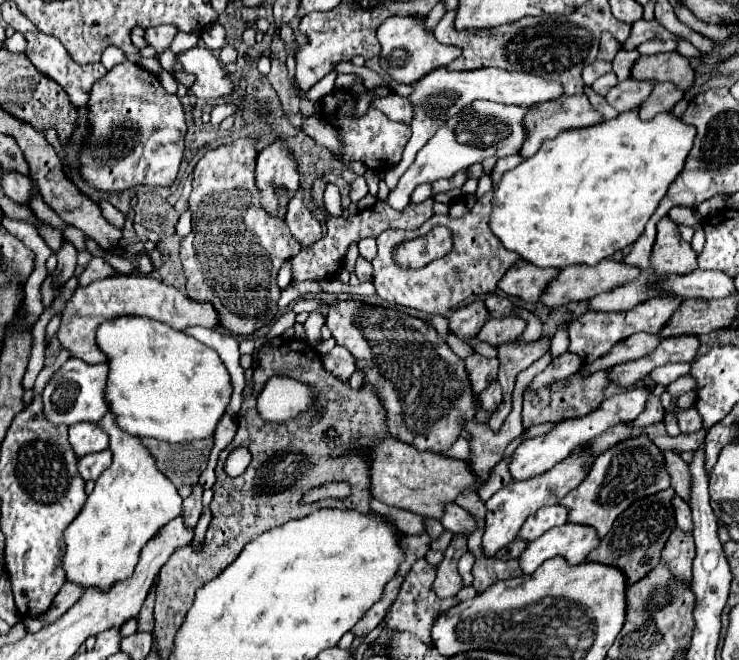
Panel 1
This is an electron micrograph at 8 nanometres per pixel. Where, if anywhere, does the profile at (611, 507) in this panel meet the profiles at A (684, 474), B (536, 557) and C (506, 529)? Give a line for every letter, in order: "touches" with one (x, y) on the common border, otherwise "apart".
A: touches (666, 467)
B: touches (587, 524)
C: touches (580, 481)

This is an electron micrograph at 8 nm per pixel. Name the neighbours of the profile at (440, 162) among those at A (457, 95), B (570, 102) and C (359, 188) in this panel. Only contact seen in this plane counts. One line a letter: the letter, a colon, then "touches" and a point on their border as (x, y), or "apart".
A: touches (445, 122)
B: touches (524, 130)
C: apart

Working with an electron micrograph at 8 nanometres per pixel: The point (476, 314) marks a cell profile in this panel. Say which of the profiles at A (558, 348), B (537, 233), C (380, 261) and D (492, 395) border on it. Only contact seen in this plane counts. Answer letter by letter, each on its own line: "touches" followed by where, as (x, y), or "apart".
A: apart
B: apart
C: touches (455, 308)
D: apart

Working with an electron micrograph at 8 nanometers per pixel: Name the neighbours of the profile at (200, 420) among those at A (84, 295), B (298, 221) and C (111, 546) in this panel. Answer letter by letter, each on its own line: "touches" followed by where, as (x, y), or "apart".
A: touches (124, 317)
B: apart
C: touches (122, 427)

